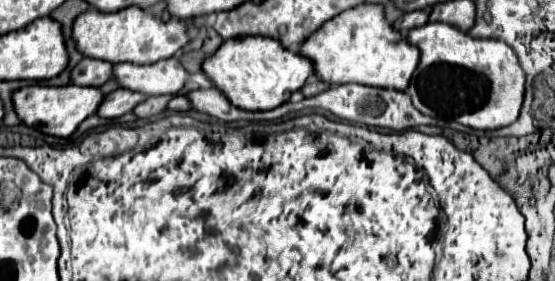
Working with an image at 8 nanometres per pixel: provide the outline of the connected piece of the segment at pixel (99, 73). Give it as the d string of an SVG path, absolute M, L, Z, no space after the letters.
M84 57L76 67L70 69L70 83L74 85L100 87L108 79L112 79L112 63L106 61Z

